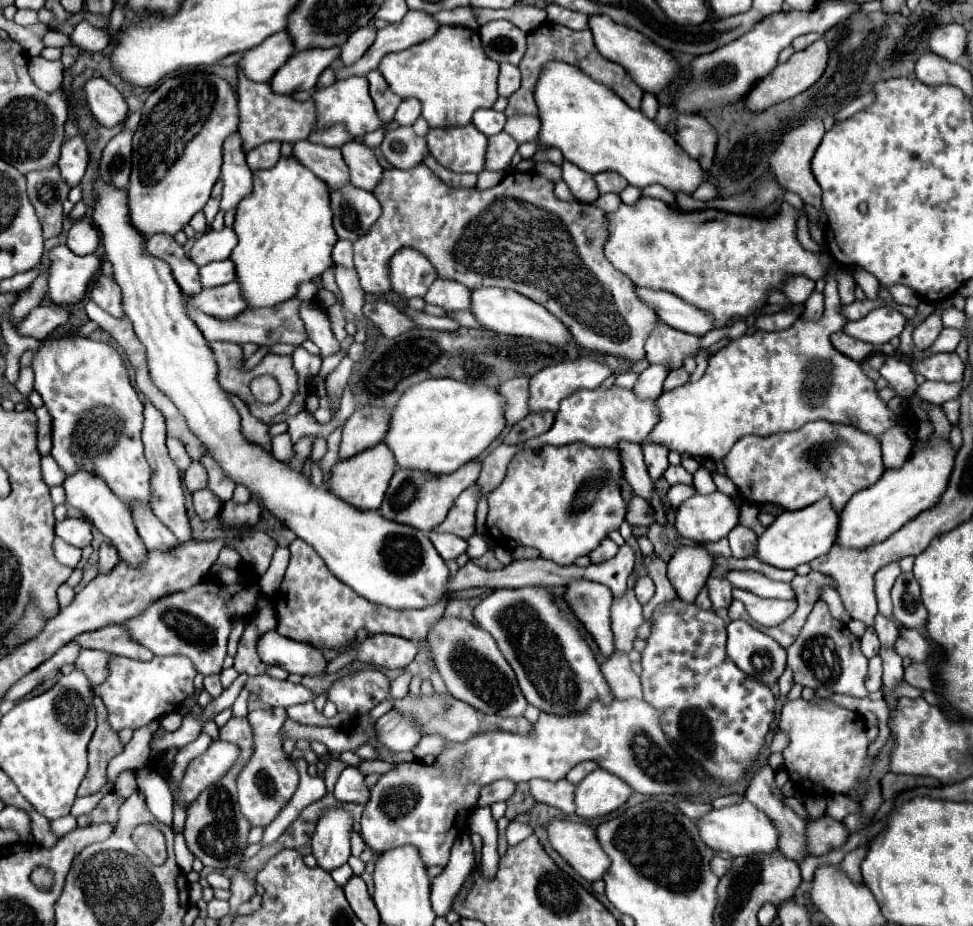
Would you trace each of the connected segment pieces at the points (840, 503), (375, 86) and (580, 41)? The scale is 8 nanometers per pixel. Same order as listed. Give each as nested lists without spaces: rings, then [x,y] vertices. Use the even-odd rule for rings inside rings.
[[[809,422],[801,430],[773,434],[769,438],[743,436],[721,462],[745,502],[777,504],[785,510],[801,510],[821,498],[831,498],[833,506],[843,510],[855,492],[869,488],[885,472],[881,444],[875,436],[829,422]],[[833,442],[841,444],[837,454],[829,450]]]
[[[371,70],[367,74],[367,80],[369,80],[375,110],[377,110],[379,118],[383,120],[383,130],[385,130],[393,122],[393,114],[395,114],[397,106],[401,104],[401,98],[395,96],[391,92],[391,88],[387,88],[387,82],[383,80],[383,76],[379,76],[379,70]]]
[[[545,22],[539,28],[535,28],[533,32],[527,34],[527,52],[525,52],[521,64],[519,64],[521,88],[509,96],[509,104],[505,108],[505,116],[515,116],[515,114],[533,114],[533,116],[537,116],[537,104],[535,104],[535,98],[533,98],[535,80],[539,76],[541,66],[545,62],[551,62],[551,60],[559,60],[559,62],[567,62],[567,64],[579,66],[595,82],[601,82],[601,84],[609,86],[611,90],[615,90],[631,108],[635,108],[635,110],[639,108],[641,98],[643,98],[641,88],[631,80],[631,76],[627,76],[627,72],[623,72],[623,68],[619,68],[619,64],[609,62],[599,54],[599,50],[595,48],[595,42],[593,42],[593,34],[589,30],[577,32],[577,30],[571,30],[571,28],[565,28],[565,26],[559,26],[559,24]]]

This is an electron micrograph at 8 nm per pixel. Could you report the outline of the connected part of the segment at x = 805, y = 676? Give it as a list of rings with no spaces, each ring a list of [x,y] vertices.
[[[823,600],[813,606],[799,638],[787,648],[787,668],[793,670],[793,680],[801,686],[809,686],[813,690],[827,688],[831,692],[857,698],[867,696],[867,658],[859,650],[859,638],[853,636],[843,622],[831,616],[829,606]]]

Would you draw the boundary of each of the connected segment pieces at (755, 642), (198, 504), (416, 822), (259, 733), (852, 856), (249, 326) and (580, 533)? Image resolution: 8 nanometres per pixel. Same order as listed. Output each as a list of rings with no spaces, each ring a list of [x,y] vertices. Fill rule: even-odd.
[[[745,620],[727,624],[727,656],[747,674],[763,684],[775,684],[785,670],[785,650],[767,634]]]
[[[209,488],[193,492],[193,508],[201,520],[217,518],[221,512],[221,506],[223,506],[223,502]]]
[[[613,698],[611,704],[603,704],[599,700],[593,700],[591,706],[581,714],[569,714],[569,716],[555,716],[541,712],[539,720],[531,726],[531,732],[525,734],[513,734],[513,732],[485,732],[469,738],[463,744],[449,742],[443,752],[435,758],[433,764],[423,764],[419,760],[397,764],[393,770],[383,774],[377,784],[371,788],[371,798],[363,810],[361,818],[361,834],[367,846],[371,846],[375,852],[385,852],[397,846],[413,844],[419,848],[423,862],[427,866],[441,866],[445,868],[449,862],[451,846],[455,838],[461,834],[465,820],[469,814],[477,808],[479,792],[483,786],[509,778],[515,782],[531,780],[531,778],[543,778],[543,780],[561,780],[567,776],[567,772],[577,766],[579,762],[595,760],[601,768],[607,772],[619,776],[623,782],[627,782],[633,790],[653,796],[653,794],[671,794],[671,796],[699,796],[703,790],[703,784],[693,774],[691,766],[677,756],[677,750],[667,742],[665,734],[659,728],[659,716],[655,708],[651,708],[643,700],[617,700]]]
[[[283,708],[253,710],[249,712],[247,718],[253,728],[255,748],[253,748],[253,756],[237,776],[239,808],[251,826],[267,828],[277,818],[277,814],[287,806],[287,802],[293,798],[299,784],[299,774],[295,764],[285,754],[283,744],[279,744],[279,728],[283,726],[283,720],[287,720],[286,710]]]
[[[861,846],[861,848],[853,850],[853,852],[849,852],[849,854],[845,856],[845,860],[841,862],[841,868],[843,868],[843,870],[851,876],[851,880],[855,880],[855,882],[863,882],[861,872],[859,872],[859,864],[861,864],[865,852],[867,852],[867,846]]]
[[[291,298],[283,304],[277,304],[275,308],[259,308],[255,312],[245,310],[235,320],[211,320],[211,316],[201,316],[199,312],[191,312],[191,308],[187,308],[187,310],[207,340],[225,340],[225,342],[235,342],[235,344],[251,342],[257,346],[273,346],[277,342],[283,342],[283,344],[301,346],[307,340],[303,320],[299,318],[301,304],[303,304],[303,300]]]
[[[565,444],[565,446],[543,446],[539,452],[533,452],[533,450],[525,450],[525,452],[519,452],[513,460],[513,464],[509,464],[507,468],[507,476],[505,480],[501,482],[501,486],[489,494],[489,514],[487,514],[487,530],[491,534],[491,538],[497,538],[499,542],[515,542],[515,544],[523,544],[523,546],[533,546],[541,552],[541,558],[547,558],[547,560],[553,560],[561,566],[569,566],[575,562],[577,556],[585,556],[589,554],[591,550],[595,550],[601,540],[611,532],[611,530],[617,530],[621,526],[621,520],[625,516],[625,510],[627,510],[627,504],[623,502],[621,498],[621,480],[623,476],[623,464],[621,464],[621,458],[619,458],[619,452],[615,448],[591,448],[591,446],[585,446],[585,444]]]

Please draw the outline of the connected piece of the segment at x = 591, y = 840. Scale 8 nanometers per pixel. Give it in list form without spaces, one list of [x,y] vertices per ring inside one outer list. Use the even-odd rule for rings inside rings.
[[[553,818],[547,822],[547,840],[553,850],[557,850],[561,858],[589,882],[603,878],[607,864],[611,864],[595,840],[595,830],[583,822]]]

